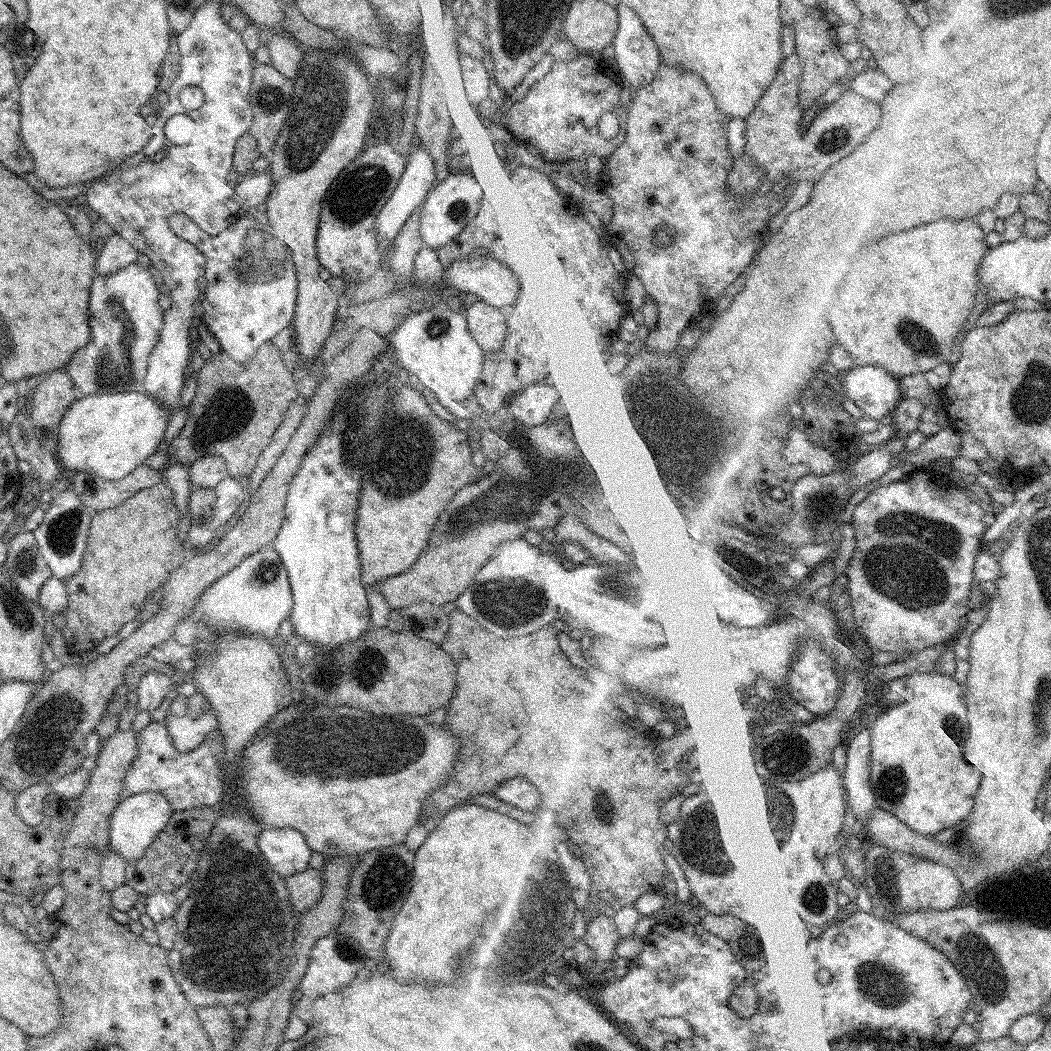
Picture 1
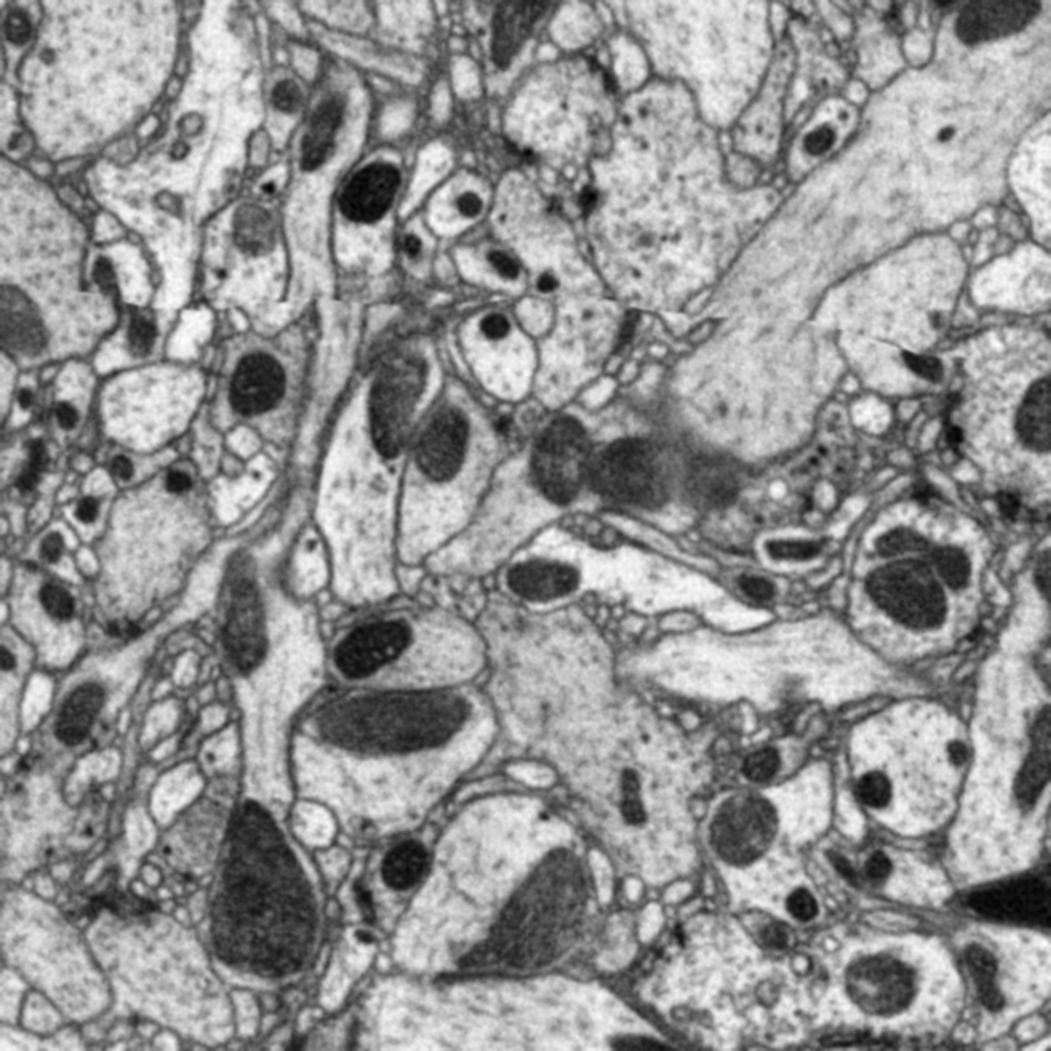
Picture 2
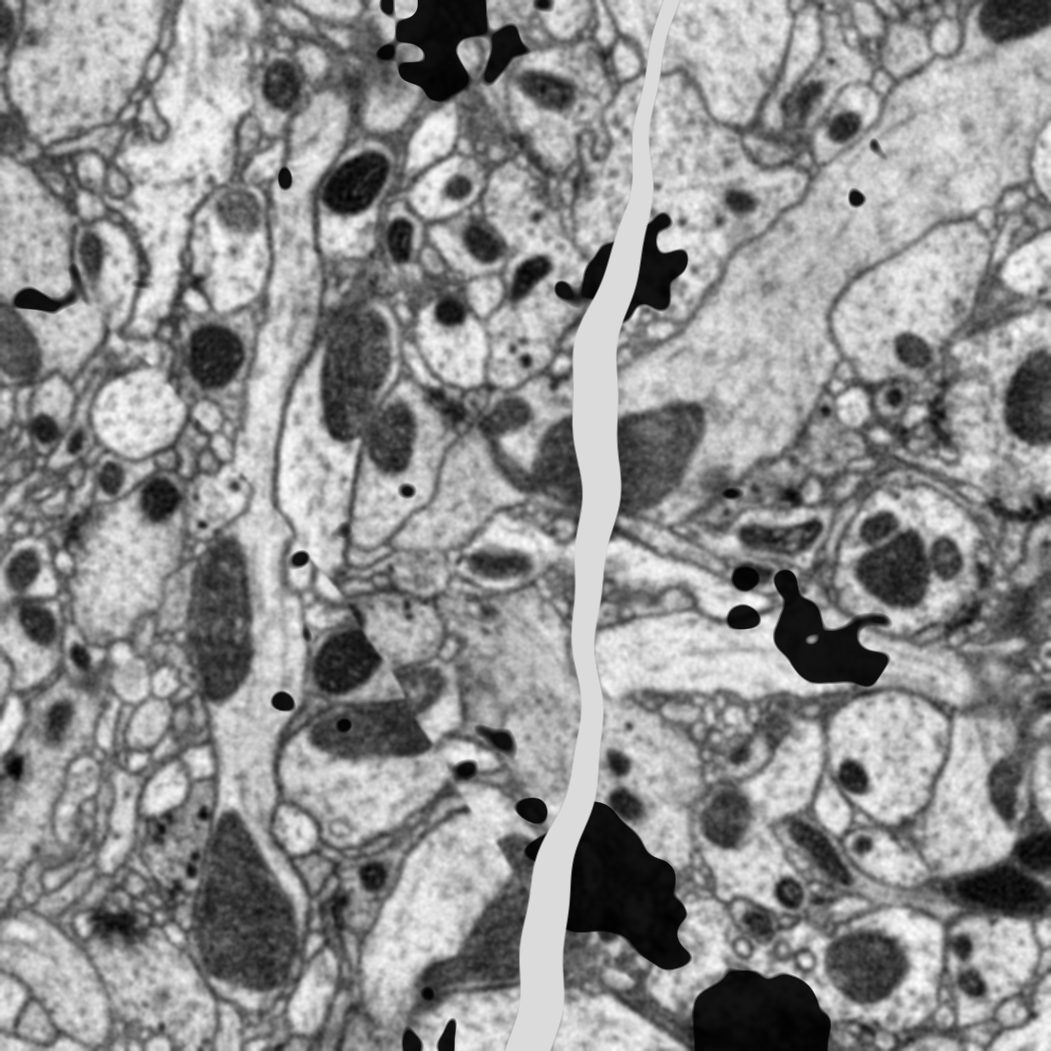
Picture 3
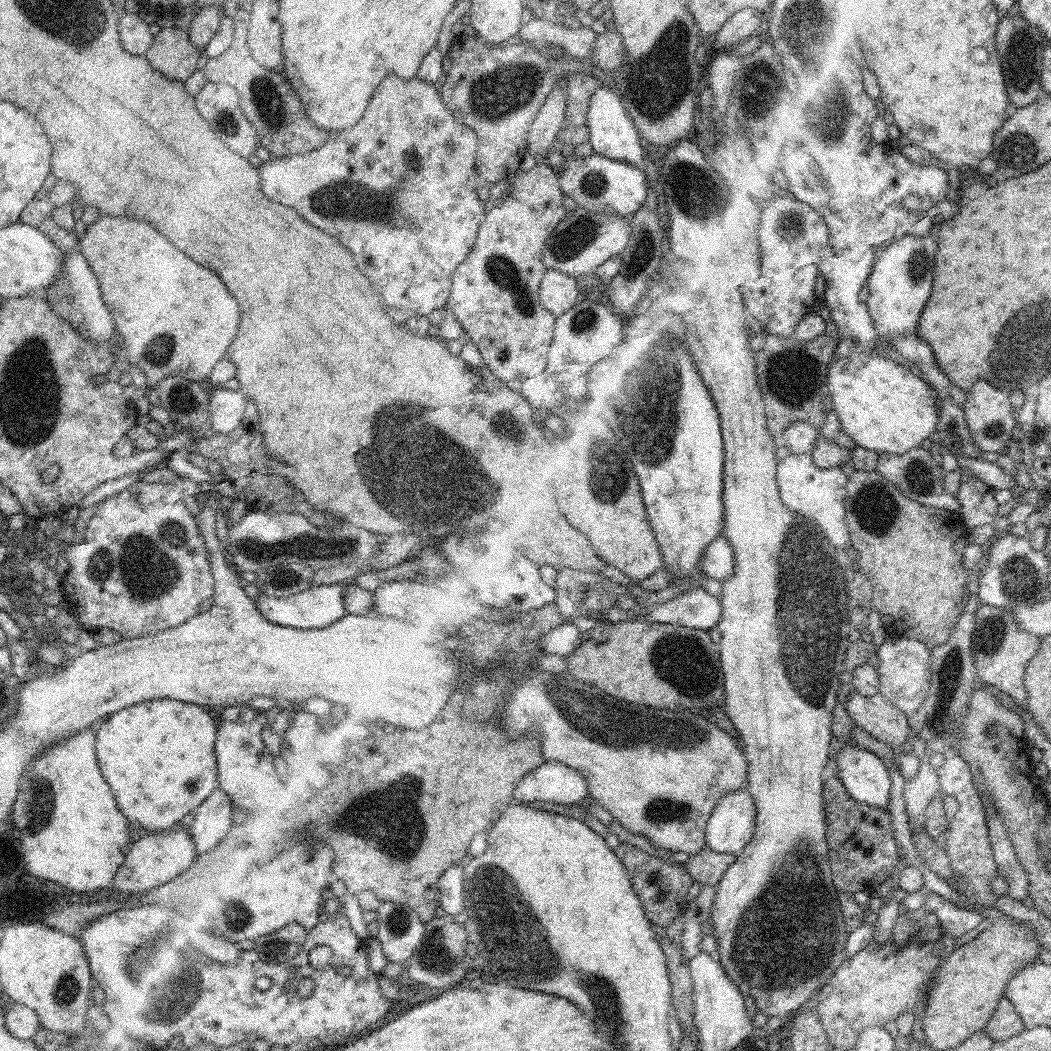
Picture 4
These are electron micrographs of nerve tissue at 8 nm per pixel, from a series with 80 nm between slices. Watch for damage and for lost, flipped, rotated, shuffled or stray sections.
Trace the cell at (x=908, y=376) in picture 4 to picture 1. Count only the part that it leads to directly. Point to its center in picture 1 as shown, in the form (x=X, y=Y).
(x=113, y=435)

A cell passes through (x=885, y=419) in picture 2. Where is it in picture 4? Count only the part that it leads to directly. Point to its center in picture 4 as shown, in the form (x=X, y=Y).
(x=226, y=407)

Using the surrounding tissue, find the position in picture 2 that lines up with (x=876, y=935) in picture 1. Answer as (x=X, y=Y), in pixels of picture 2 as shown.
(x=866, y=938)

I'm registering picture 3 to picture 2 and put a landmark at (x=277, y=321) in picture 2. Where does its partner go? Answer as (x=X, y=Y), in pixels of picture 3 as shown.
(x=234, y=305)

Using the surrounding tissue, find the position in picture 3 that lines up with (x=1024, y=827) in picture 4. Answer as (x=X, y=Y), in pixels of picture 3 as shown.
(x=14, y=828)

